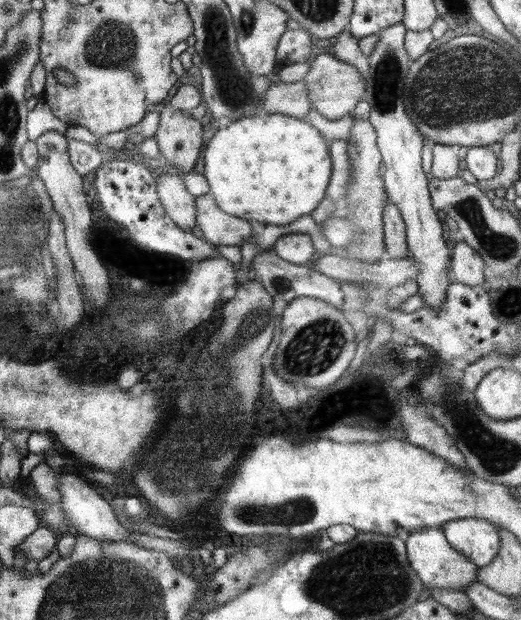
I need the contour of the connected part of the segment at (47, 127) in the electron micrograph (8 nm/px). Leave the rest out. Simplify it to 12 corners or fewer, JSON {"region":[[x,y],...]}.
{"region":[[44,98],[28,112],[26,132],[36,142],[44,133],[65,135],[68,125]]}

